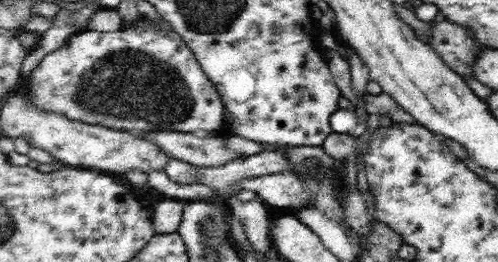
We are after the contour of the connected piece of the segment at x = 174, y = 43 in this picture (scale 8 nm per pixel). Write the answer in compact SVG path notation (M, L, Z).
M142 17L135 25L129 25L117 32L97 32L85 31L75 32L69 36L67 42L57 50L53 50L39 62L39 65L31 72L27 78L26 85L29 88L27 96L27 107L31 111L43 111L43 114L55 114L63 116L73 122L83 122L103 126L104 128L115 129L119 131L129 131L135 136L146 134L153 136L161 132L179 132L193 133L197 130L208 131L209 134L218 134L224 124L227 123L225 116L225 103L223 102L220 92L214 87L213 81L204 73L204 70L196 60L192 49L185 43L184 38L175 32L169 21L157 20L157 22L146 21Z

